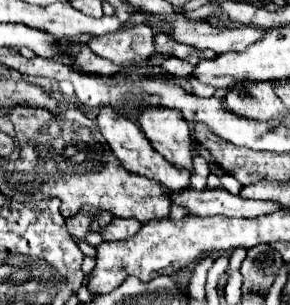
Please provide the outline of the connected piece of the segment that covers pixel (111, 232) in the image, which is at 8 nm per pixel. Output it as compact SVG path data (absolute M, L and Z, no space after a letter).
M113 218L105 228L101 228L101 234L105 240L117 240L117 238L131 238L137 234L137 228L141 228L141 222L137 220L125 220L125 218Z

